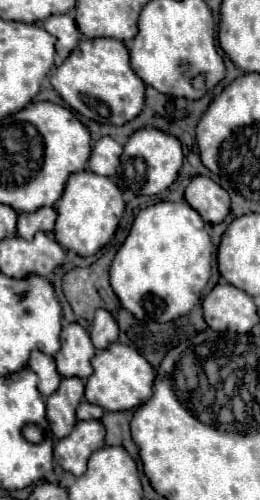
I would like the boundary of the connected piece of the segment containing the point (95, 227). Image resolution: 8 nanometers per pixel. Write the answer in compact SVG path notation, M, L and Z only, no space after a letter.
M82 170L68 178L64 194L56 202L56 212L58 212L54 228L56 242L64 250L72 250L78 256L92 256L112 240L118 222L124 214L124 200L118 186L110 178L96 176L90 170Z

